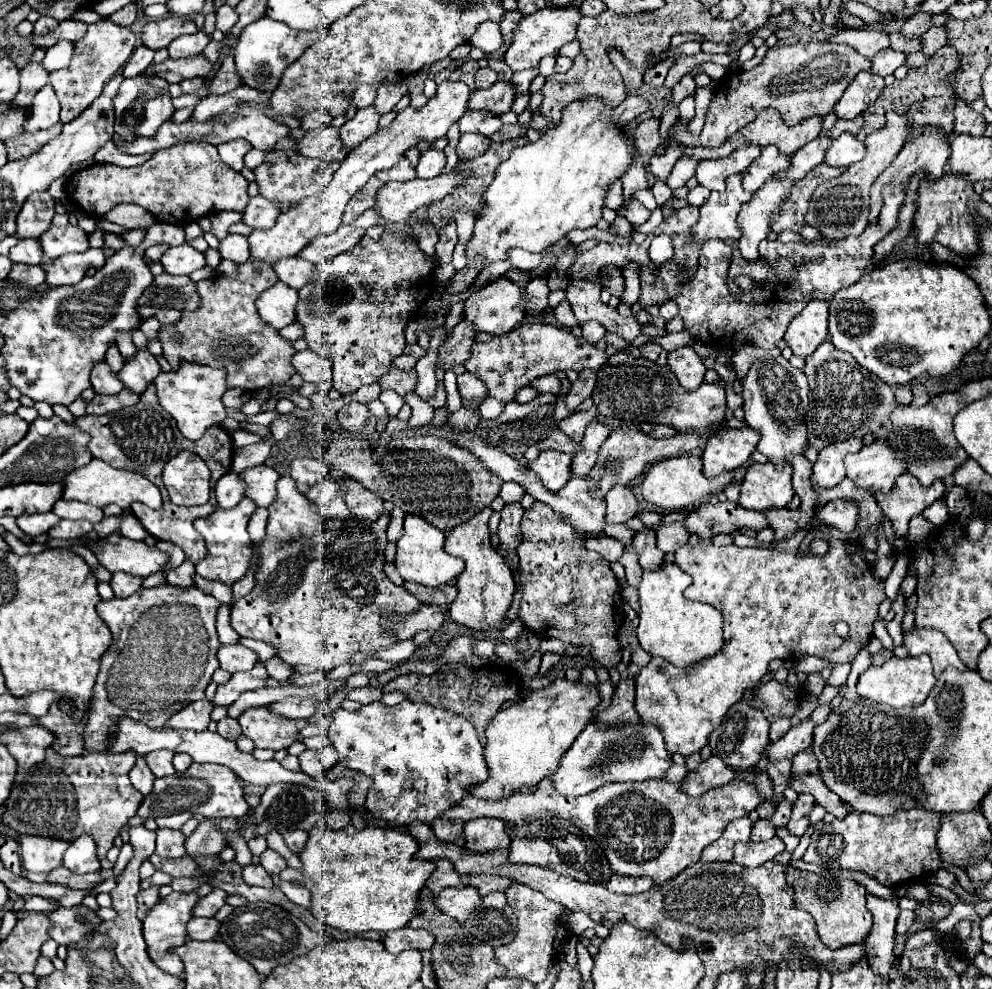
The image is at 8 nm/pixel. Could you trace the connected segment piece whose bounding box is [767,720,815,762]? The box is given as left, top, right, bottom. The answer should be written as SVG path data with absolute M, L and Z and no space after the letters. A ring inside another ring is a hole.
M805 720L799 726L791 728L781 740L771 742L767 746L767 760L769 762L779 762L783 758L791 760L795 754L799 754L803 750L809 750L813 728L815 728L815 722L811 722L811 720Z

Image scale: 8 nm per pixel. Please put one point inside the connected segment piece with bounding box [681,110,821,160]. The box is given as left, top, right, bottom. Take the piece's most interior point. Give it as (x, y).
(768, 129)

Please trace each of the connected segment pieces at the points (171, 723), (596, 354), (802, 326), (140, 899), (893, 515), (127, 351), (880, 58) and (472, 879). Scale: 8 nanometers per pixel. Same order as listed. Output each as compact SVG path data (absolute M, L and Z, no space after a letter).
M197 700L187 704L183 710L179 710L177 714L173 714L167 720L169 728L177 728L177 730L207 730L209 724L209 714L211 714L211 702L209 700Z
M519 324L515 330L511 330L509 334L503 334L503 336L493 336L489 342L483 342L483 344L473 344L471 346L471 356L465 360L463 368L477 376L485 386L487 386L487 396L493 396L497 398L499 402L503 404L509 404L515 400L515 394L529 386L535 378L539 376L545 376L545 374L555 374L555 372L561 372L561 370L585 370L585 368L591 368L591 370L597 370L603 366L603 362L607 360L607 354L605 350L599 350L597 344L591 344L587 342L585 338L575 338L569 330L563 330L563 328L557 328L557 326L549 326L549 324Z
M811 300L795 320L791 320L783 340L793 350L795 356L807 358L819 344L827 338L827 316L829 304L821 300Z
M153 886L153 888L149 888L149 890L141 890L141 892L137 894L137 904L139 904L139 908L137 908L137 918L143 920L145 914L151 910L151 906L155 906L157 902L159 902L159 888L157 888L157 886Z
M901 474L895 482L895 488L889 494L879 494L877 504L881 506L885 518L893 524L895 536L903 538L909 530L909 520L915 514L921 514L935 500L943 498L945 484L941 480L931 486L919 484L919 480L911 474Z
M121 332L121 334L119 334L119 338L117 338L117 348L119 348L119 352L121 352L123 358L131 358L131 356L137 354L137 348L135 348L135 344L133 344L133 340L131 340L131 334L127 334L127 332Z
M887 48L887 50L879 50L879 52L871 58L871 72L885 78L885 76L893 74L893 72L895 72L899 66L903 66L903 64L905 64L905 54Z
M465 874L465 876L461 876L461 880L463 880L463 884L467 884L467 886L475 886L477 888L477 892L479 892L479 896L487 896L487 894L491 894L491 892L505 892L509 886L511 886L511 880L507 880L505 876L493 876L493 874L483 874L483 876L479 876L479 874Z

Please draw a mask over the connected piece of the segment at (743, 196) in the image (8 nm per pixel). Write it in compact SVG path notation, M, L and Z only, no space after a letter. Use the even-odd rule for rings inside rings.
M735 174L727 180L727 186L723 192L711 192L709 200L701 206L699 210L699 220L691 228L691 234L695 242L707 240L707 238L739 238L739 228L737 228L737 214L739 208L753 196L749 192L743 192L741 174Z

